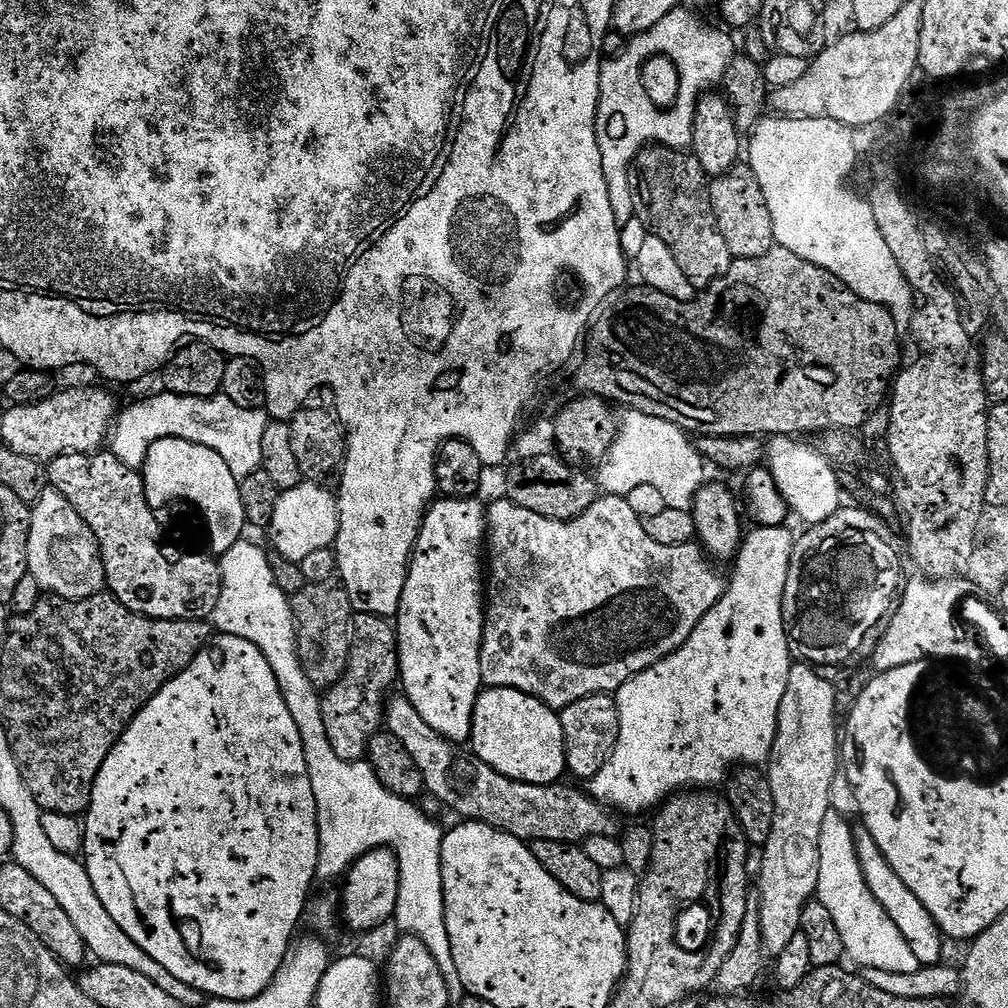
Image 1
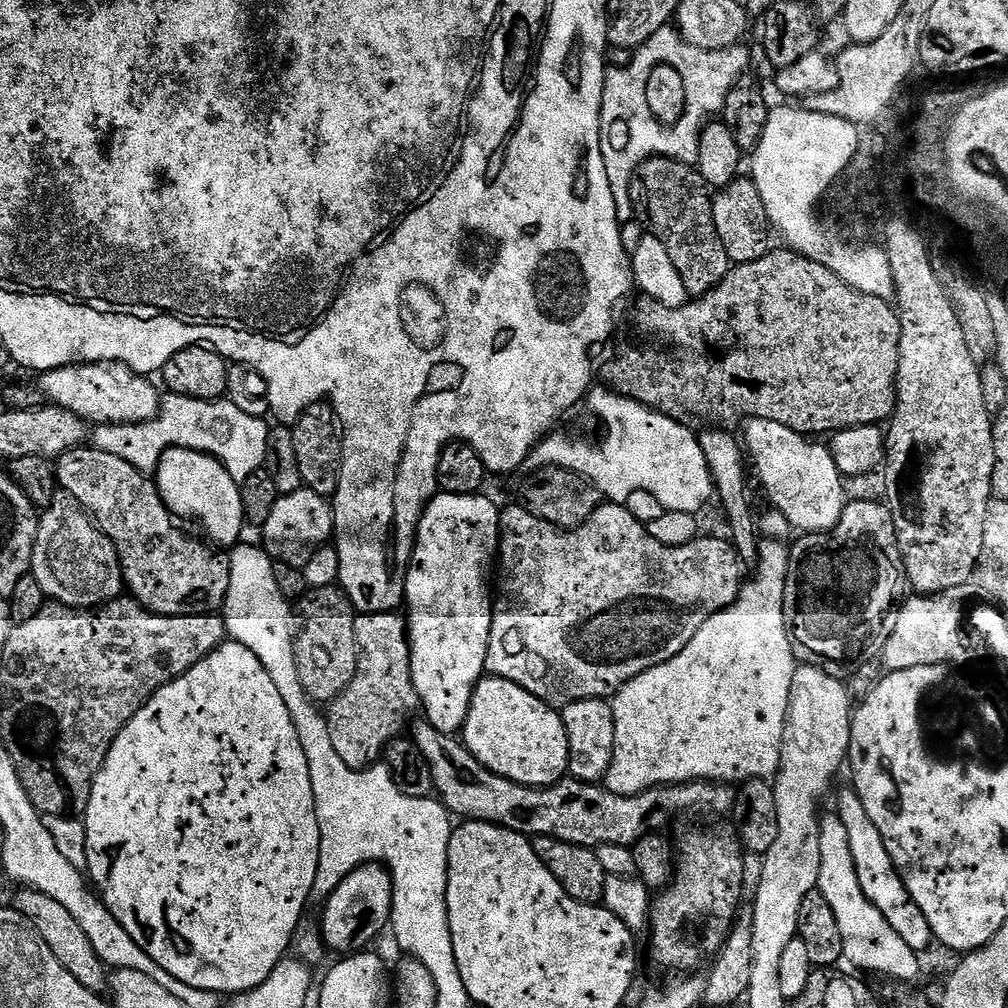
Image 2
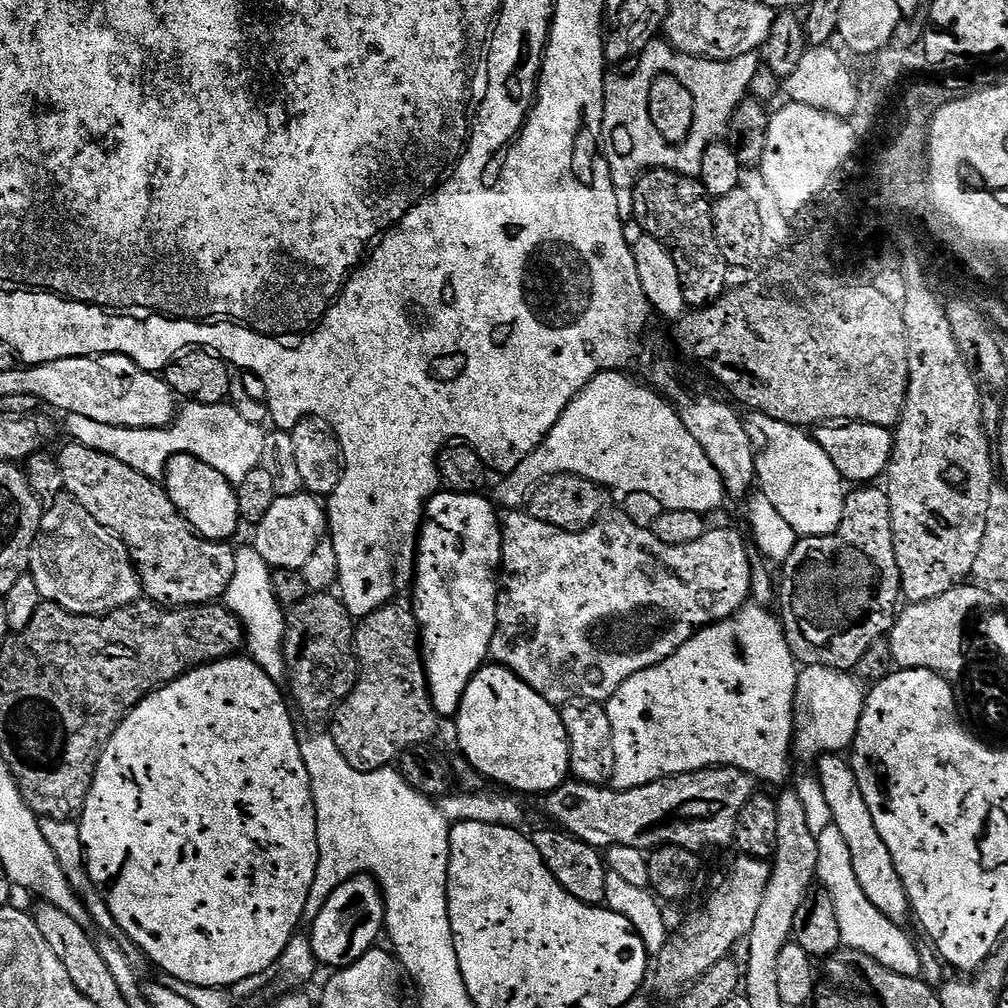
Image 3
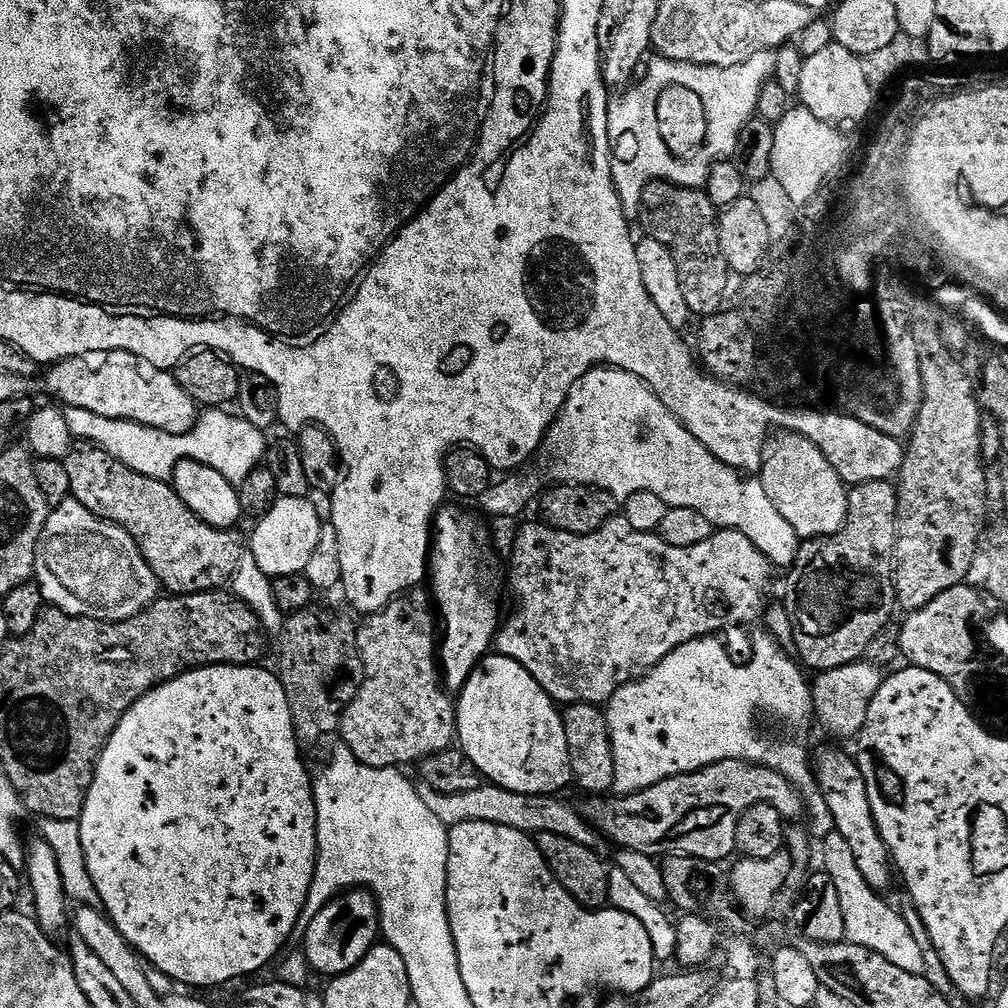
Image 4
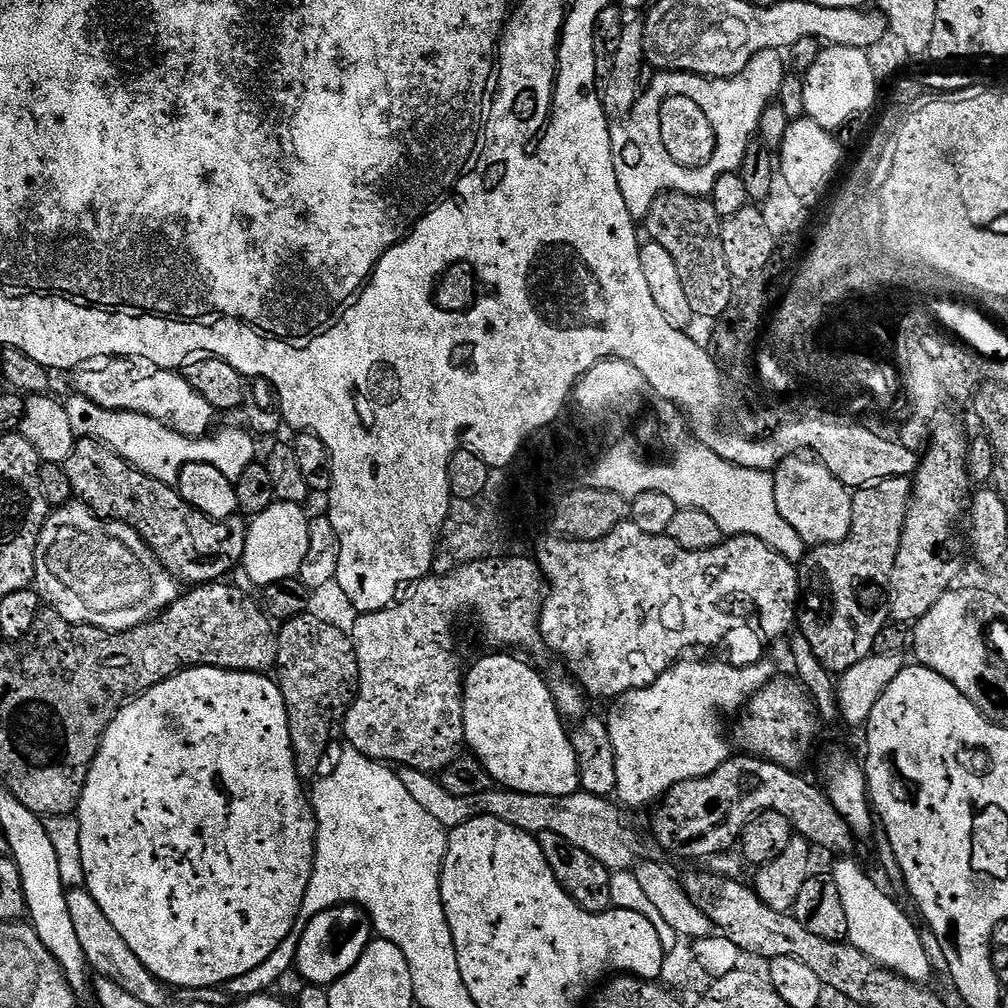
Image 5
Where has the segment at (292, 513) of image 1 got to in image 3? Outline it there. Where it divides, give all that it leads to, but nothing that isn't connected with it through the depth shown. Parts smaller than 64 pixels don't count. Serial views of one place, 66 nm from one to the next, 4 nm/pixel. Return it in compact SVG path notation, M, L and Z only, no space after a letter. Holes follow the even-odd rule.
M311 494L299 496L277 496L274 506L270 506L266 518L255 525L256 541L254 547L265 559L270 569L304 569L310 554L318 550L321 540L326 536L326 508L317 497Z

